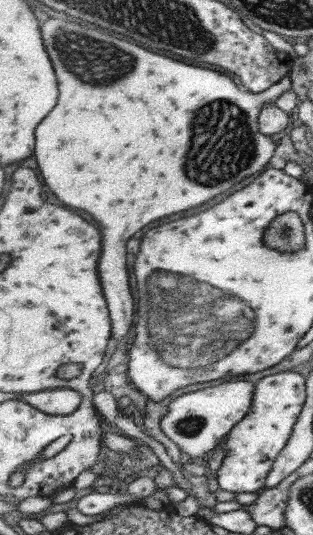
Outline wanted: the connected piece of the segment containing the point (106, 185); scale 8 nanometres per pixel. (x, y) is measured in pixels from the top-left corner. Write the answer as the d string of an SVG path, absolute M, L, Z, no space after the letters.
M57 18L43 24L43 38L59 74L61 98L55 114L51 114L51 118L47 118L37 130L35 156L39 170L55 196L69 206L87 210L97 222L101 222L103 230L107 230L107 246L103 246L103 266L99 266L99 270L103 270L103 290L107 290L115 322L113 334L117 340L123 340L133 328L135 318L135 298L127 264L129 254L125 250L127 240L155 220L199 208L229 192L241 180L257 175L257 172L262 174L275 156L277 144L262 133L258 118L267 103L275 103L292 88L292 80L287 76L269 90L255 93L237 86L229 76L215 70L191 66L145 50L139 42L131 42L131 38L113 38L91 28L87 28L85 34L85 26Z

